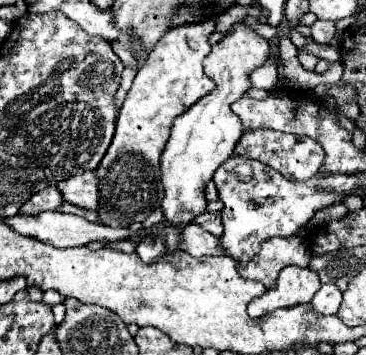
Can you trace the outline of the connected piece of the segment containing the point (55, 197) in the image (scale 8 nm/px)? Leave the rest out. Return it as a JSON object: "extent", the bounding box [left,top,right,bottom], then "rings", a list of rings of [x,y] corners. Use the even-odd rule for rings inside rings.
{"extent":[19,185,63,215],"rings":[[[49,185],[47,189],[35,193],[27,203],[23,203],[19,213],[35,215],[35,213],[43,213],[43,211],[59,211],[61,205],[63,205],[63,195],[59,193],[57,185]]]}

